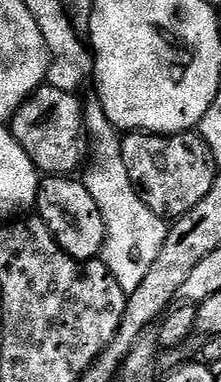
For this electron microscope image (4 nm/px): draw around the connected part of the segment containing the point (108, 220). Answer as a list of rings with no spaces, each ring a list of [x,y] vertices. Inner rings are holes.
[[[91,98],[83,104],[83,122],[86,135],[89,137],[89,148],[95,151],[95,157],[86,165],[81,179],[83,185],[93,194],[93,202],[97,202],[97,210],[101,210],[101,218],[105,222],[105,242],[101,259],[103,265],[113,274],[117,286],[130,294],[141,286],[145,274],[149,274],[149,266],[157,262],[157,254],[161,254],[161,246],[167,237],[168,221],[153,214],[145,202],[141,202],[139,192],[133,186],[129,174],[125,170],[125,162],[121,154],[121,136],[115,125],[109,122],[105,110],[98,99]]]

